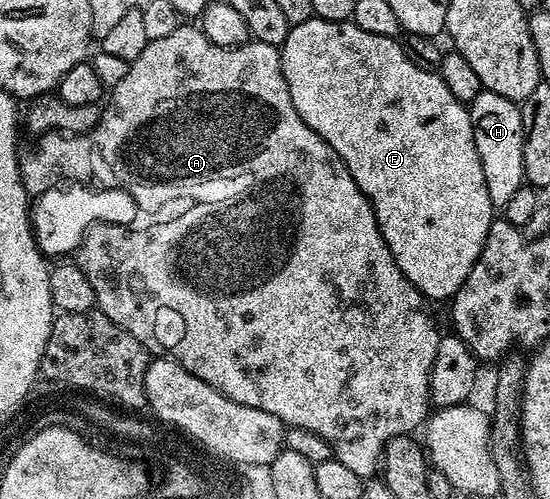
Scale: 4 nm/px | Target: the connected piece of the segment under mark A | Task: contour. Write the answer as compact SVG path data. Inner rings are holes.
M185 23L182 29L173 29L170 33L163 34L162 37L154 36L149 45L143 47L143 55L139 55L134 61L128 62L129 70L119 79L117 84L112 86L111 92L108 94L101 110L101 119L90 133L75 133L72 135L67 133L43 133L36 138L37 146L26 157L24 154L21 161L21 175L25 178L25 192L29 194L30 198L36 199L54 186L73 182L89 183L92 182L92 177L98 181L96 184L100 188L122 189L129 192L131 198L138 205L135 219L132 219L129 225L104 223L91 225L85 232L83 244L75 253L75 263L87 275L91 287L95 287L96 308L105 313L107 319L111 319L119 327L123 327L131 335L135 335L135 339L139 339L139 343L143 343L146 349L156 351L157 348L161 348L160 352L162 354L168 355L172 360L180 363L184 369L191 371L191 375L203 379L203 383L215 387L215 391L219 391L227 399L231 399L235 403L243 403L247 407L255 407L259 411L267 411L271 415L278 417L286 426L295 429L306 429L315 435L319 435L332 445L333 456L336 461L343 463L343 467L351 467L351 471L355 471L355 475L359 475L363 479L370 478L381 468L381 455L385 451L387 442L392 437L403 437L420 430L423 422L430 416L429 376L431 375L431 367L435 363L435 351L439 340L437 325L433 322L432 311L429 310L431 308L430 302L411 284L407 279L407 275L403 275L403 271L399 271L399 267L395 263L395 259L391 255L391 251L377 226L373 205L365 198L363 191L355 183L351 171L347 171L343 159L339 159L336 151L314 129L307 127L307 123L303 123L299 111L295 111L295 103L291 103L291 91L287 91L287 79L283 75L280 48L276 45L268 45L262 41L252 39L245 45L240 45L237 49L215 47L215 43L211 43L211 39L207 39L207 35L201 32L200 28L193 26L192 29L189 25L192 24Z

